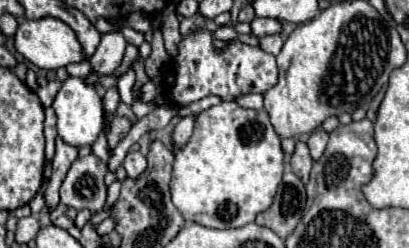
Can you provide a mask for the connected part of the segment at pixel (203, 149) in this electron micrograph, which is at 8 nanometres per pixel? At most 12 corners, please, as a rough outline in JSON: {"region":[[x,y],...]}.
{"region":[[265,109],[195,117],[175,155],[185,221],[243,227],[285,169]]}

